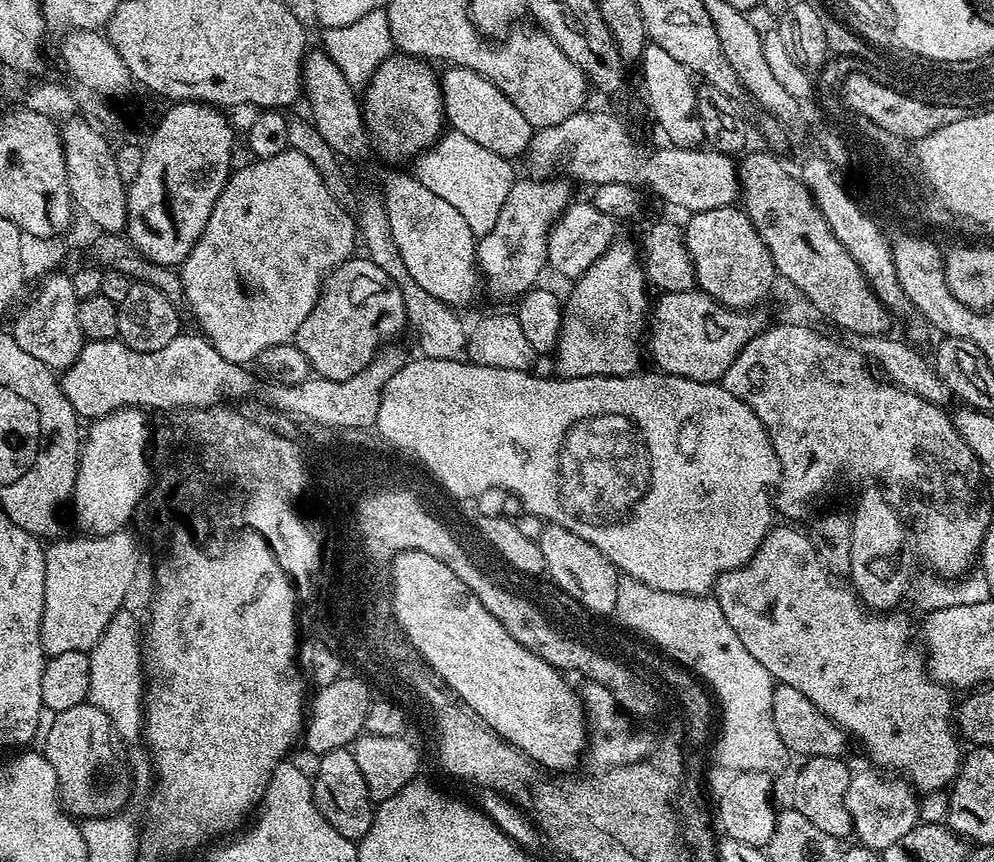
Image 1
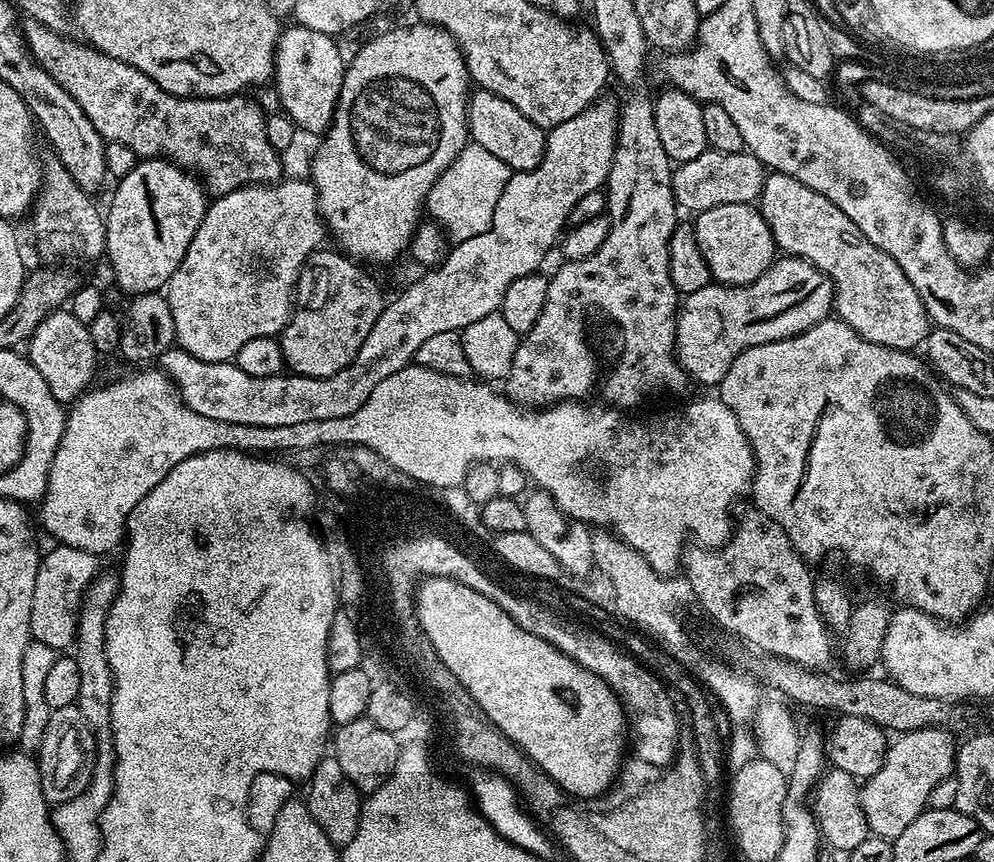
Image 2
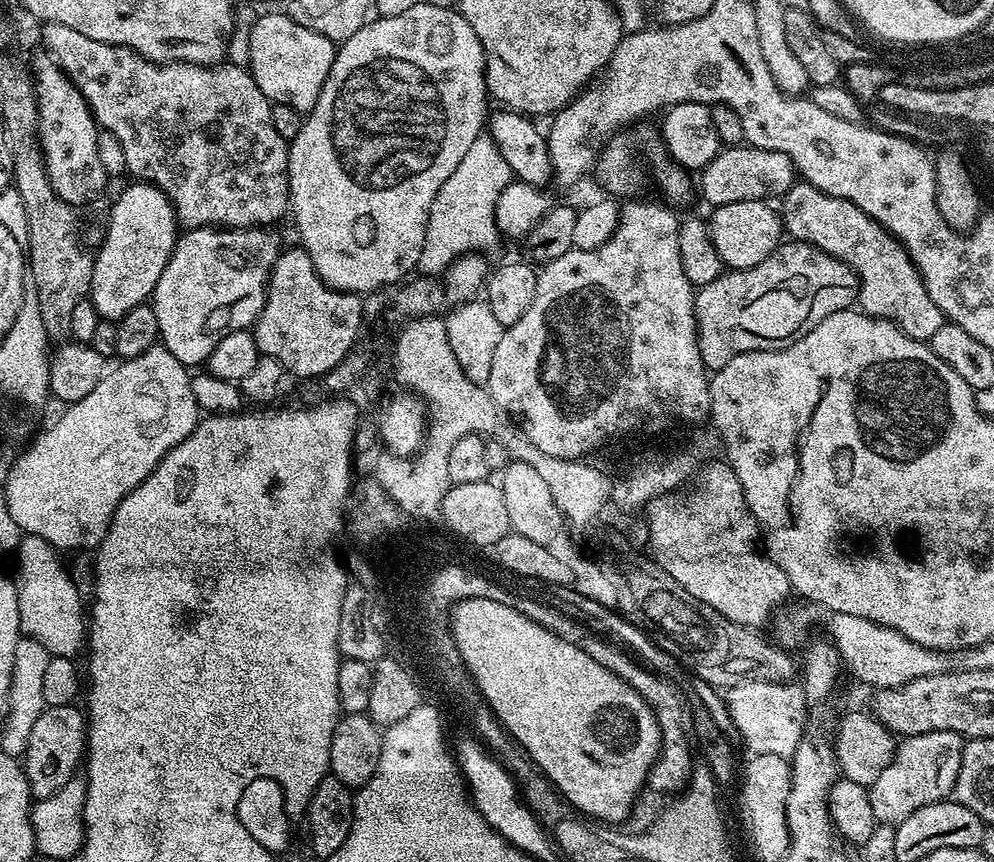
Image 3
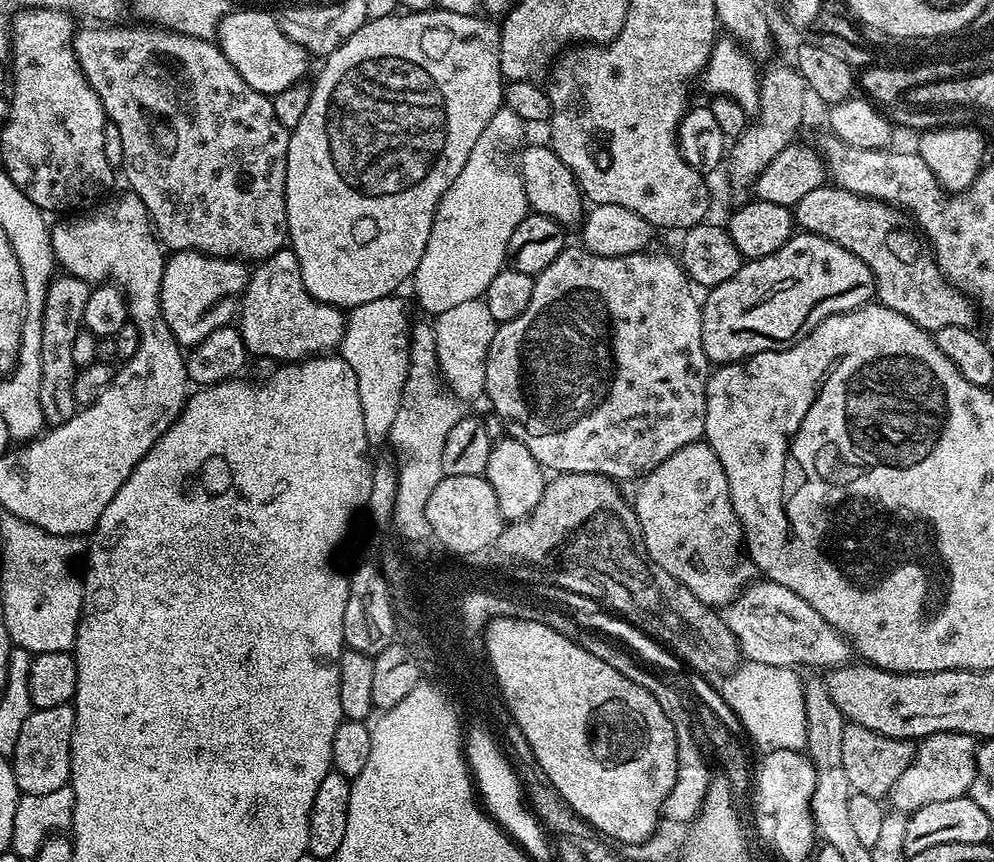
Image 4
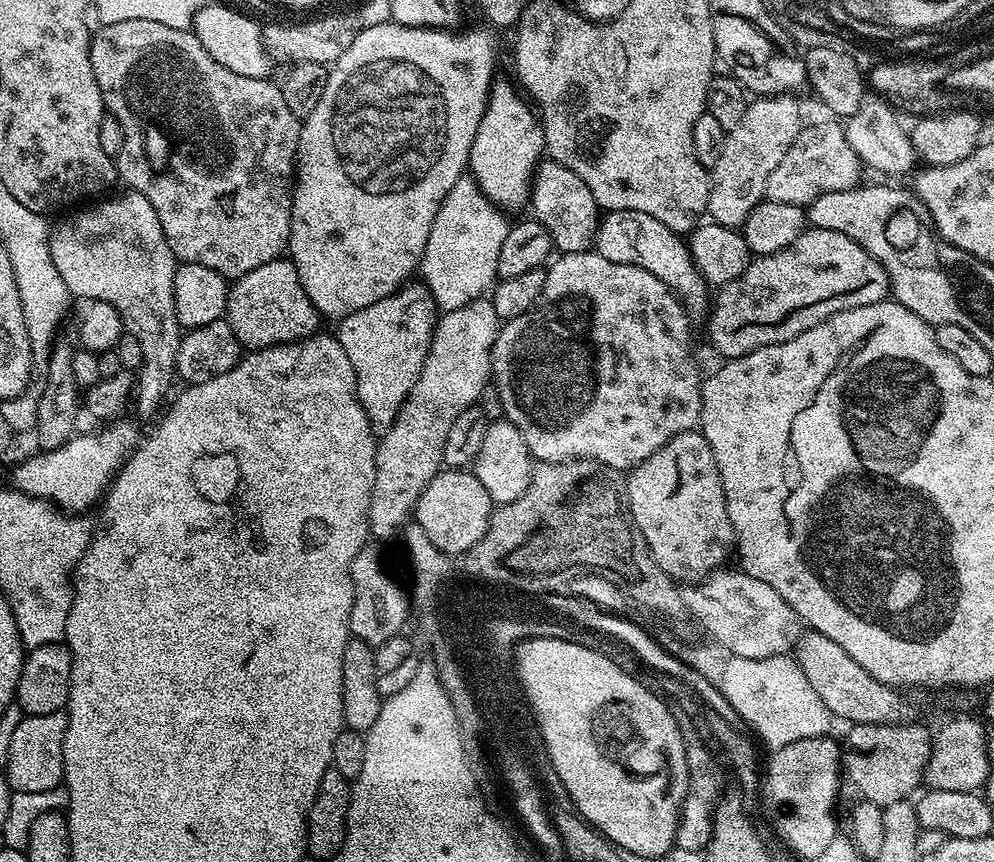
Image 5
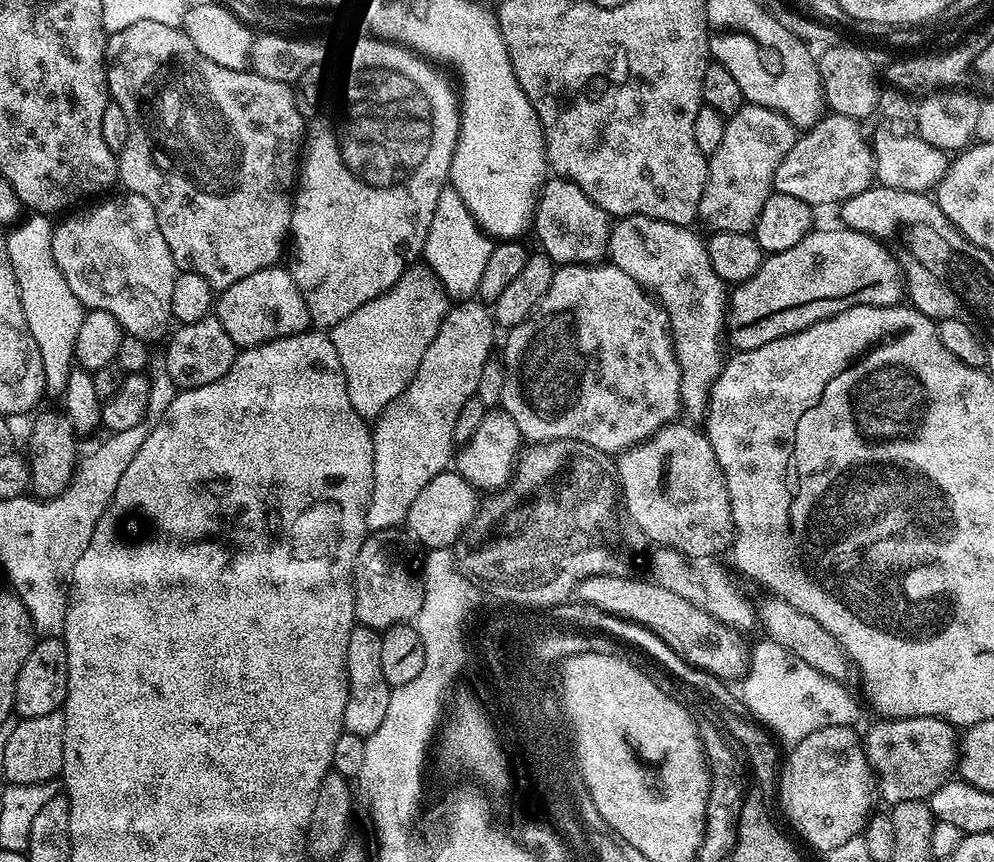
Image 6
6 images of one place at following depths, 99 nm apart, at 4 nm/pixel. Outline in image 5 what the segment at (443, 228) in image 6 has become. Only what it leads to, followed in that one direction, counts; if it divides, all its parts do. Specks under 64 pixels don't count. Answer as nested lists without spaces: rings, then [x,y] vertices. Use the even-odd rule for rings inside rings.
[[[471,175],[460,176],[458,182],[450,186],[434,218],[434,226],[430,226],[430,238],[419,266],[419,271],[424,272],[423,283],[432,291],[441,313],[458,310],[458,306],[481,299],[493,287],[498,254],[510,227],[510,220],[504,216],[507,215],[484,197]]]

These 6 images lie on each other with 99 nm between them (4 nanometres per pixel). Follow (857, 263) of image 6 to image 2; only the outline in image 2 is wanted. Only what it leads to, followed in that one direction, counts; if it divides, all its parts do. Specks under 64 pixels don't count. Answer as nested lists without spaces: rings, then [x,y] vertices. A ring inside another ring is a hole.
[[[787,254],[781,255],[779,258],[773,260],[772,265],[766,270],[766,274],[762,274],[762,278],[758,278],[749,284],[743,284],[737,288],[733,288],[727,284],[710,283],[702,290],[694,290],[694,294],[684,296],[682,303],[679,305],[676,313],[676,358],[680,365],[684,367],[685,372],[693,381],[696,380],[700,384],[712,384],[718,386],[722,382],[722,378],[726,378],[726,370],[730,370],[730,366],[734,362],[734,358],[738,354],[742,354],[747,348],[754,346],[762,346],[766,342],[778,342],[785,340],[791,336],[802,334],[806,330],[810,330],[818,322],[829,319],[830,313],[834,308],[834,289],[832,287],[832,280],[826,274],[822,274],[822,270],[818,270],[808,260],[803,260],[797,256],[790,256]]]

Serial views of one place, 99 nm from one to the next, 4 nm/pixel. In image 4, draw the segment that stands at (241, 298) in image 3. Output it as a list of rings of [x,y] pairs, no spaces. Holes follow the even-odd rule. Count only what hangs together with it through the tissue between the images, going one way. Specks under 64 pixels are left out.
[[[172,252],[164,261],[160,305],[166,326],[181,346],[202,342],[206,334],[229,323],[228,308],[235,309],[248,284],[249,269],[235,258],[208,256],[204,252]]]

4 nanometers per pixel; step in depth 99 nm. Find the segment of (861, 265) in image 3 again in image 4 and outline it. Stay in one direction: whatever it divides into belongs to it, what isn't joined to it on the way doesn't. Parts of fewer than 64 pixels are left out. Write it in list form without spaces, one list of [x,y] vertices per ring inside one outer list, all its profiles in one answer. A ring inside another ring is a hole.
[[[821,186],[810,190],[810,194],[806,194],[794,205],[795,223],[803,231],[826,238],[850,250],[858,258],[862,258],[876,284],[874,296],[879,303],[884,304],[890,310],[898,310],[898,314],[910,318],[910,322],[914,322],[929,334],[942,330],[942,326],[971,328],[976,324],[977,309],[973,301],[945,280],[940,267],[935,262],[933,253],[926,247],[921,233],[913,227],[909,217],[899,207],[886,204],[882,200],[874,200],[869,196],[859,196],[839,186],[828,187]]]

